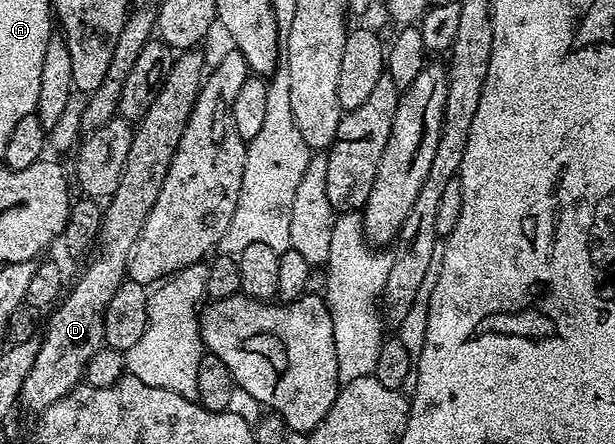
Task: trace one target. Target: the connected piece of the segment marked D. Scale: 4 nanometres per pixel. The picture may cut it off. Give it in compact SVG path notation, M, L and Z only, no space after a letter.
M182 51L175 56L172 71L168 71L168 79L164 83L164 87L160 87L160 95L156 95L152 107L148 107L142 120L137 122L132 147L128 150L128 163L124 163L124 175L120 175L120 187L116 187L116 191L113 197L109 198L102 215L102 226L96 242L98 257L91 256L89 258L91 261L87 263L86 270L75 279L71 289L69 286L65 290L64 296L57 302L53 312L49 314L51 317L47 321L45 318L39 351L35 363L32 364L31 373L24 380L20 398L21 404L26 404L34 412L34 415L41 414L43 410L52 407L52 403L56 403L61 397L68 395L73 389L77 389L79 385L83 384L87 365L96 355L96 351L100 351L104 347L106 308L108 303L112 303L112 295L116 295L122 282L127 280L128 255L132 251L136 239L142 233L144 223L160 195L160 187L164 187L164 175L168 175L172 155L176 155L176 147L180 147L180 135L184 135L184 127L192 115L192 107L196 103L198 92L202 90L204 70L207 65L205 55L198 52L202 51Z

